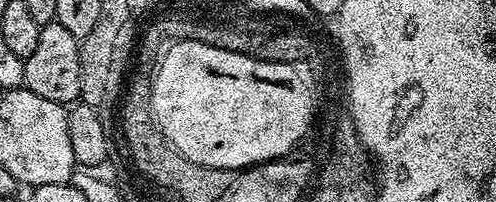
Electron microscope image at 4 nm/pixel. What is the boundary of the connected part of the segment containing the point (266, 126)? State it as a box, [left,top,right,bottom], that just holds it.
[151,40,313,172]

